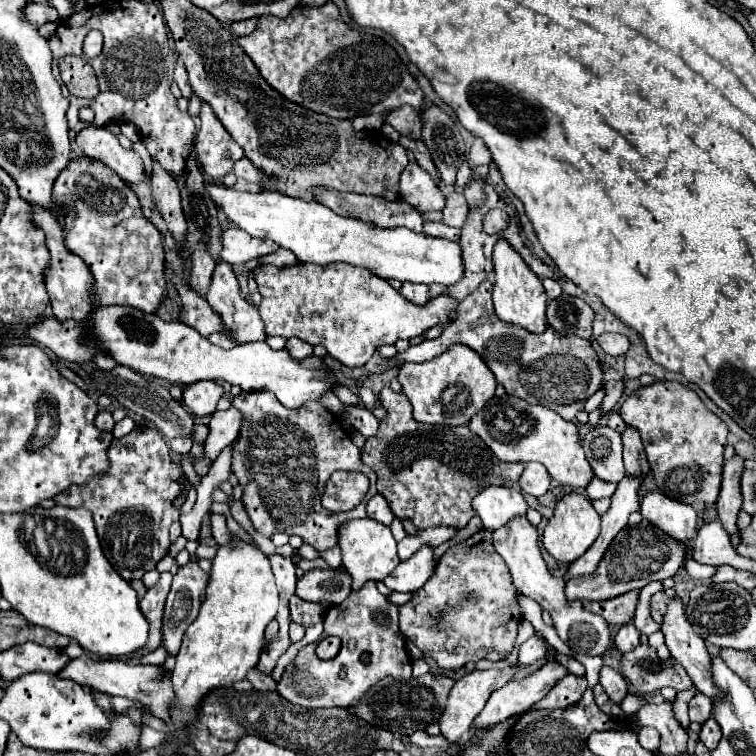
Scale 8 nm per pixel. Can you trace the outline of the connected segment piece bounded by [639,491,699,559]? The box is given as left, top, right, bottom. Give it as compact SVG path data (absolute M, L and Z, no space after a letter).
M649 491L641 499L641 515L651 521L661 531L669 533L671 537L683 541L687 545L687 559L691 557L691 545L695 539L695 529L699 523L699 517L695 509L687 503L669 499L667 495L659 491Z

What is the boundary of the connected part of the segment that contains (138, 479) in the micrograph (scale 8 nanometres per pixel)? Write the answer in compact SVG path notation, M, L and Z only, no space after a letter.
M135 427L123 439L113 439L107 449L109 471L91 477L83 485L71 485L55 497L57 505L87 507L93 513L95 529L105 557L125 579L141 579L145 571L155 569L157 561L169 549L169 527L179 519L175 499L185 487L169 477L171 453L163 435L153 427Z

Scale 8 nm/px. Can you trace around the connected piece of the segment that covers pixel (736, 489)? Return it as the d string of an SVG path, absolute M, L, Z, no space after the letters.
M733 455L729 461L725 461L723 467L723 485L721 485L721 493L719 499L715 503L717 513L719 513L719 521L723 523L725 531L729 535L737 535L737 513L741 509L741 473L743 473L743 457Z

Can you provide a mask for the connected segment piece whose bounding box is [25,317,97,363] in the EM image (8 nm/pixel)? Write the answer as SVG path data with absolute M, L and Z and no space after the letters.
M45 317L41 323L29 325L25 329L25 333L27 333L27 337L39 341L51 353L55 353L59 359L65 359L65 361L87 363L93 359L93 353L97 351L95 347L79 345L83 327L73 321L59 323L55 317Z

